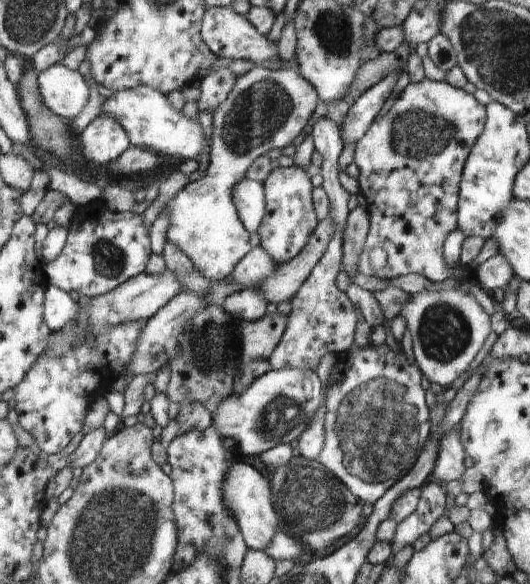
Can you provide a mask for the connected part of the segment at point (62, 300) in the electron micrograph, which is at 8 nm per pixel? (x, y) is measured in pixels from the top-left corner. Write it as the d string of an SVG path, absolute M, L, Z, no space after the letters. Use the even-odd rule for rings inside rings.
M51 285L46 295L46 320L53 331L75 323L81 315L79 301L63 288Z

